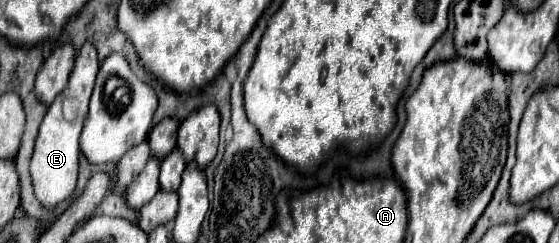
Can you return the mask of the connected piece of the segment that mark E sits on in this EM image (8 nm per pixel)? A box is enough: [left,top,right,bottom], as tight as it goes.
[30,43,98,207]

